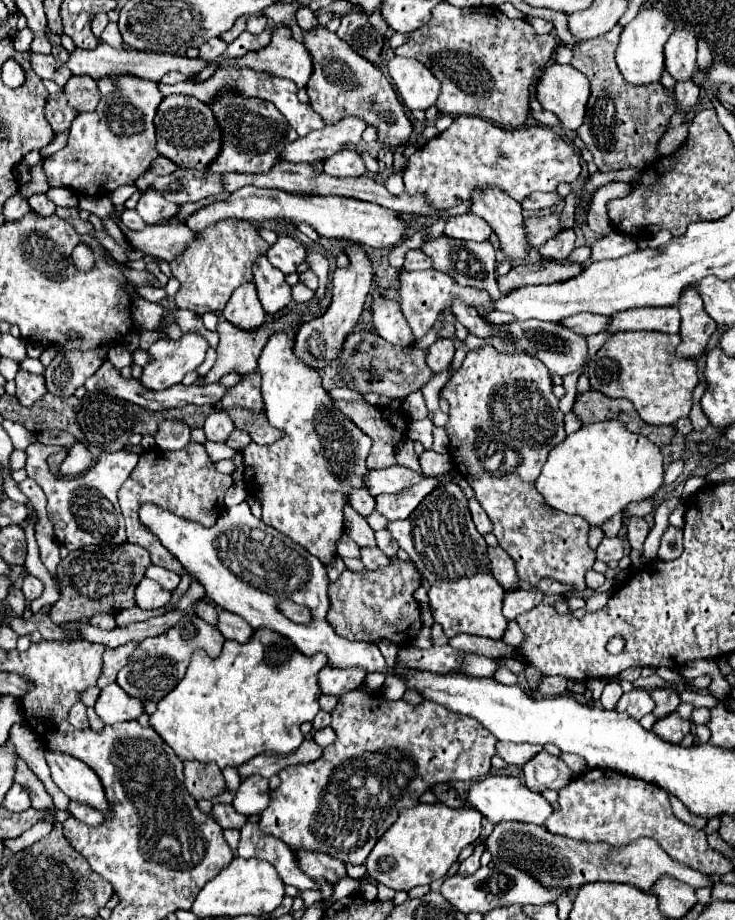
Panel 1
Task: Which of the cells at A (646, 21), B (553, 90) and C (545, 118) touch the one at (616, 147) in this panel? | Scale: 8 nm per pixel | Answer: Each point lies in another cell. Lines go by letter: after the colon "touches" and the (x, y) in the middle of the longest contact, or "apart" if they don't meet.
A: touches (619, 69)
B: touches (589, 93)
C: apart

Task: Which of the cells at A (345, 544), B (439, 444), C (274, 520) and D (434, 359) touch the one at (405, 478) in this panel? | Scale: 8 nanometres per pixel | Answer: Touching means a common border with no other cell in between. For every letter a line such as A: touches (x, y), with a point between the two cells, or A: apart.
A: apart
B: apart
C: touches (365, 480)
D: apart

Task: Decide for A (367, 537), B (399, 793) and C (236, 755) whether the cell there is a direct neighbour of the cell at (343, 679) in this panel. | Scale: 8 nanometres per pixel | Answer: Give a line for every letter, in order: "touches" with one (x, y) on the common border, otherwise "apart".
A: apart
B: touches (349, 691)
C: touches (317, 679)

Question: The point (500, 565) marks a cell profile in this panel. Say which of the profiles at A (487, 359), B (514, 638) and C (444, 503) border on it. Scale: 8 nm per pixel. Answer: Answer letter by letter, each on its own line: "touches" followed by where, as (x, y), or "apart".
A: touches (513, 560)
B: apart
C: touches (492, 572)

